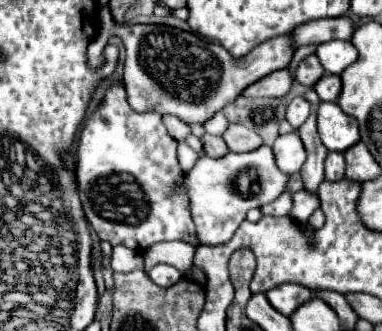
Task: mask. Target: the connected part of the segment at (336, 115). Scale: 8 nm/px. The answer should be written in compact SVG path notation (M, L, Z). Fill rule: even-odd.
M321 103L317 111L317 127L323 145L329 151L347 151L359 143L359 123L341 111L337 103Z

